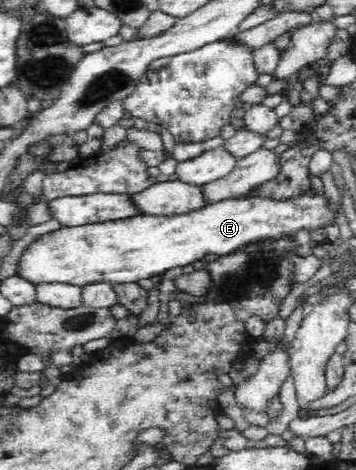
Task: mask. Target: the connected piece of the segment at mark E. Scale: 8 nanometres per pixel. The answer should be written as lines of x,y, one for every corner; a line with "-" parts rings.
310,185
308,189
302,190
302,193
287,198
250,193
209,202
204,207
190,210
188,213
169,216
142,214
96,224
62,227
58,231
40,237
26,249
18,263
17,273
32,280
35,284
60,282
84,286
94,282
132,283
139,279
150,278
152,275
163,275
168,269
174,269
174,267
192,265
192,263
204,259
206,255
226,257
226,255
232,255
250,245
268,243
268,241
278,243
278,241
294,239
300,231
321,231
333,226
338,228
338,225
340,225
338,202
328,198
322,189
318,191

